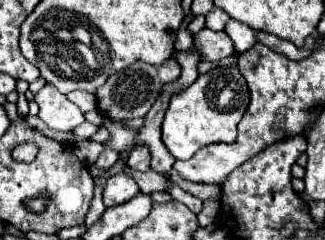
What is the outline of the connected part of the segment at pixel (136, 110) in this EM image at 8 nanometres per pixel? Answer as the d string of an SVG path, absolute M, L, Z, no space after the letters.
M168 58L166 64L146 64L146 62L136 62L130 64L128 68L112 74L104 86L100 86L96 90L96 98L98 98L98 108L104 116L112 118L112 120L132 120L132 118L142 118L148 114L148 110L152 108L152 104L156 102L156 98L160 96L160 88L166 82L172 82L180 76L180 64L176 64L174 58Z

